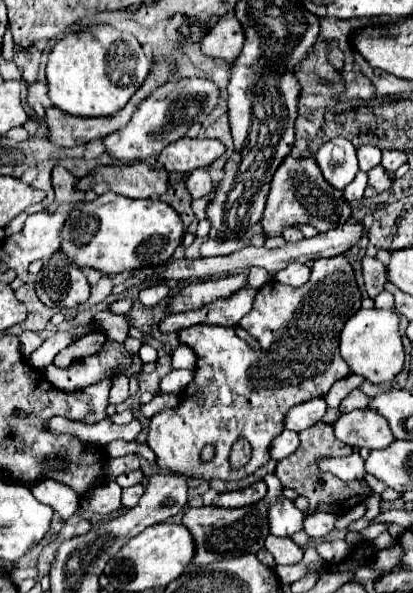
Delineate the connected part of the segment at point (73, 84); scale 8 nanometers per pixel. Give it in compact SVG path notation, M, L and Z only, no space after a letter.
M97 24L89 30L63 36L47 60L47 84L51 102L73 116L109 116L119 112L149 74L153 60L141 50L139 40L113 28Z

